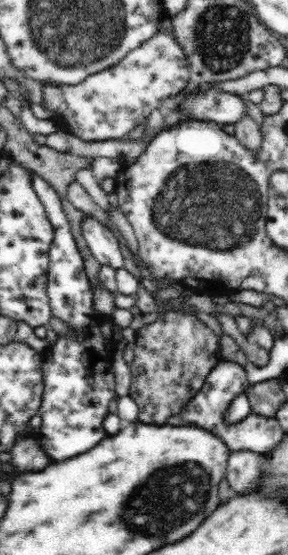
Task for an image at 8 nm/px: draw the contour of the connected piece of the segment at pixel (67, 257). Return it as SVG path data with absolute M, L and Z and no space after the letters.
M32 174L31 179L54 228L47 278L51 312L76 331L74 337L58 337L42 356L44 392L39 412L42 435L38 437L42 437L42 447L50 457L70 459L91 451L108 436L104 429L104 419L114 410L114 401L118 397L112 368L112 351L117 343L103 336L102 324L112 322L112 316L100 316L95 312L92 284L84 270L84 260L78 245L70 232L66 212L62 210L60 195L40 175Z

